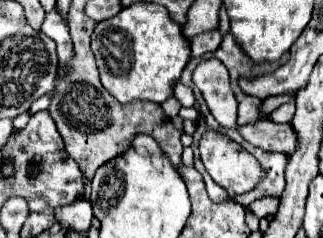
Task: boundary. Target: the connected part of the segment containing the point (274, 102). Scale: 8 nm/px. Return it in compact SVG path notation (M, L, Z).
M290 94L269 97L265 100L265 102L263 102L263 106L261 106L261 112L263 112L263 114L269 114L269 112L273 112L275 108L279 108L279 106L282 104L291 100L295 100L295 96Z

